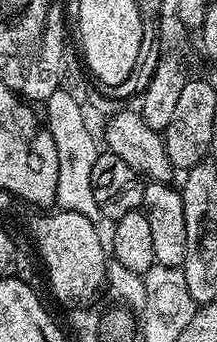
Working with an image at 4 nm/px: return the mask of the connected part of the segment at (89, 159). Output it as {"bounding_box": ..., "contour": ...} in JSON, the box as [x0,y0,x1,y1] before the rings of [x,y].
{"bounding_box":[45,87,100,218],"contour":[[[60,87],[58,91],[45,102],[47,109],[47,121],[45,117],[45,127],[51,133],[53,143],[57,147],[57,191],[55,192],[55,205],[60,210],[68,209],[69,211],[80,212],[89,218],[99,217],[99,208],[97,202],[93,199],[93,187],[91,186],[91,176],[93,175],[93,163],[99,158],[100,146],[95,146],[95,137],[91,134],[91,129],[87,126],[87,117],[83,114],[83,109],[79,106],[79,101],[71,93],[66,93],[66,88]]]}

